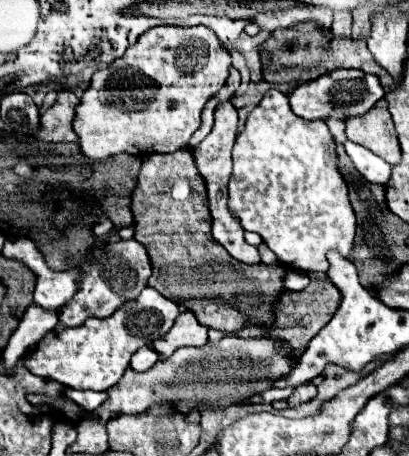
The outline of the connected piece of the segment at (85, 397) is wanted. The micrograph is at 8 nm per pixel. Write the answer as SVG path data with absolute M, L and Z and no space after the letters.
M65 386L64 394L67 398L71 399L87 411L95 410L108 398L106 391L80 391L69 388L68 386Z

